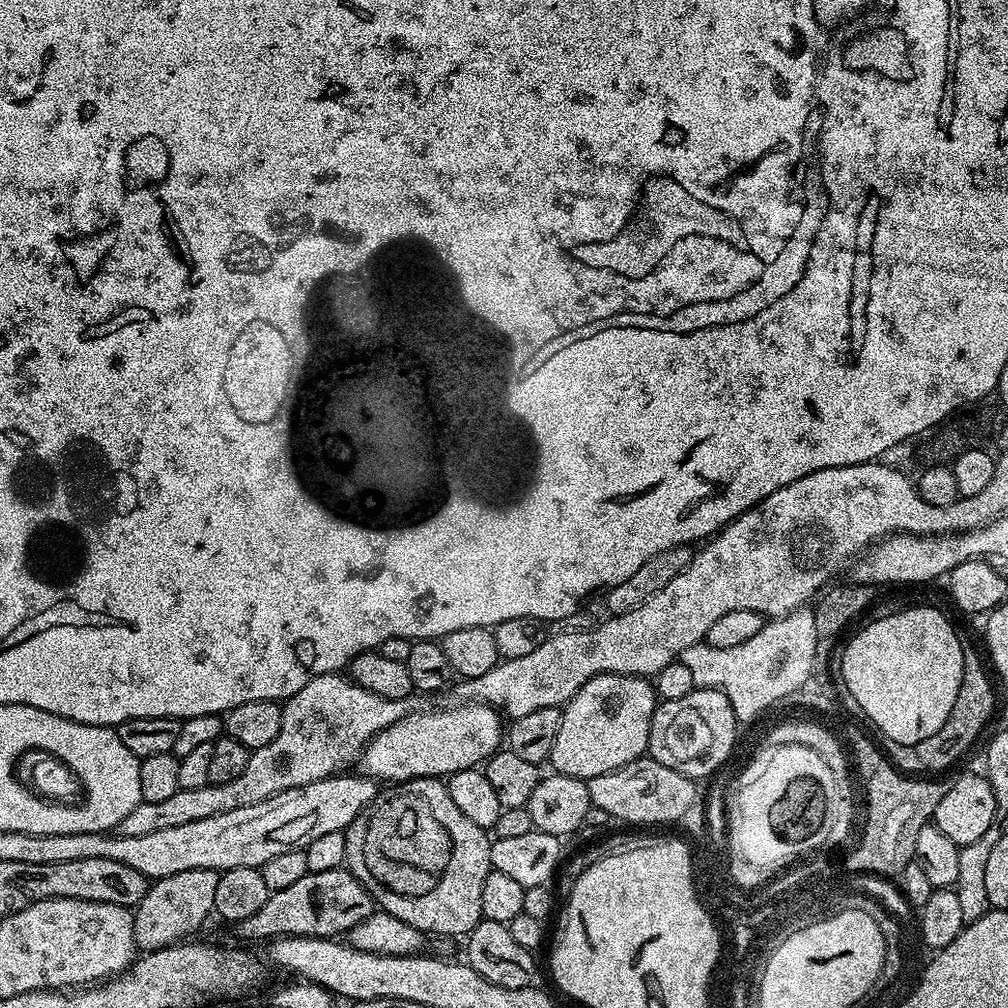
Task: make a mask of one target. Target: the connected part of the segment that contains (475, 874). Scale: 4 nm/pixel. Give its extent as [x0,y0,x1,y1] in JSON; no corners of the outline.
[343,776,494,937]

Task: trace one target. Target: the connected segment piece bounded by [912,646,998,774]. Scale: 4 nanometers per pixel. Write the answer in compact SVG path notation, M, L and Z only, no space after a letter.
M971 646L964 649L964 665L962 666L962 686L958 686L956 708L946 718L942 730L938 734L930 734L930 738L922 738L922 742L913 745L912 752L916 760L915 771L920 774L944 774L955 760L960 760L972 748L972 743L984 732L988 719L997 711L996 692L992 689L993 677L989 669L980 661L980 656Z

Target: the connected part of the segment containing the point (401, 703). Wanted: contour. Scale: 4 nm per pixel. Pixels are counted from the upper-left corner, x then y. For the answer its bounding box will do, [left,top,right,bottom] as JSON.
[118,674,410,836]

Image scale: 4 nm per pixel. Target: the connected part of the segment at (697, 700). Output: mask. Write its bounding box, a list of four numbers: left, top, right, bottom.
[647,687,738,782]

